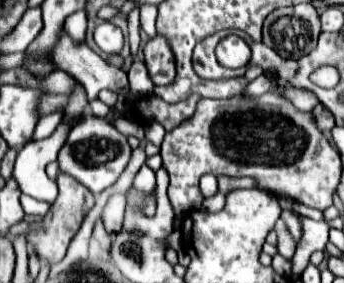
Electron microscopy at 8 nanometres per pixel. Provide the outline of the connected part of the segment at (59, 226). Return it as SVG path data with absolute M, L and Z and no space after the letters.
M59 173L59 175L57 175L57 185L59 185L59 197L57 197L55 203L51 205L49 213L43 217L39 229L27 237L27 243L33 247L33 251L37 253L37 257L39 257L43 263L47 263L47 265L59 263L59 261L65 257L71 239L75 237L75 233L77 233L79 227L81 227L81 221L83 221L83 217L85 217L85 213L87 213L89 199L91 199L89 189L85 189L81 183L77 183L73 177L69 177L69 175L65 175L65 173Z

